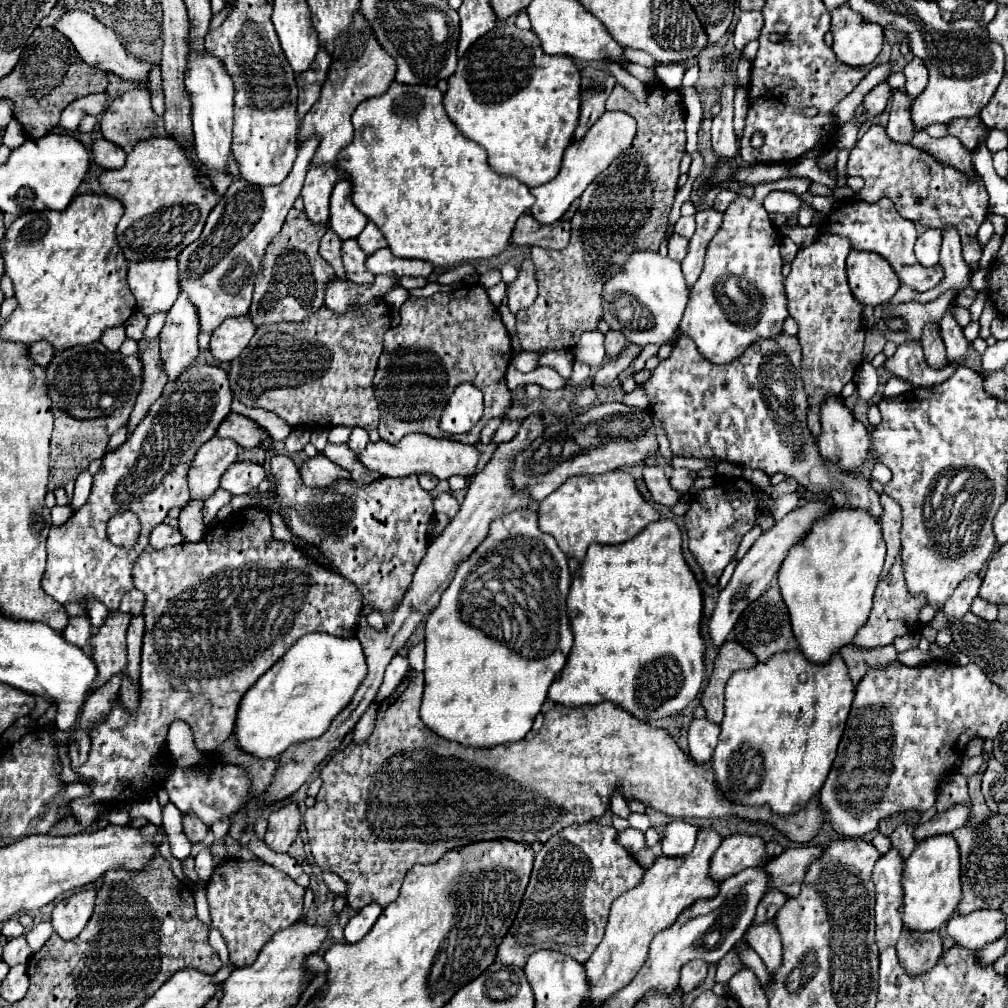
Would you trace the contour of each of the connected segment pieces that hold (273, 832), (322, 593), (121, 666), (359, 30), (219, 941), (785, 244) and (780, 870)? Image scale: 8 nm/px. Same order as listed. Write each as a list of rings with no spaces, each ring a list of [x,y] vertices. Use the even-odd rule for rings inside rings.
[[[296,802],[282,804],[268,816],[268,832],[264,836],[264,842],[276,852],[288,852],[290,844],[298,836],[300,820],[302,820],[302,814]]]
[[[260,508],[232,512],[226,520],[210,528],[206,538],[198,544],[180,544],[160,552],[144,550],[134,564],[132,578],[134,586],[146,594],[140,706],[136,716],[128,716],[120,702],[116,702],[112,714],[92,730],[88,760],[78,770],[78,776],[92,786],[92,796],[72,800],[72,814],[82,826],[98,818],[100,802],[140,802],[152,794],[154,786],[164,782],[170,766],[170,758],[166,756],[166,732],[174,720],[184,720],[192,728],[200,752],[214,752],[232,734],[242,696],[290,646],[310,632],[326,632],[338,638],[354,636],[356,618],[362,610],[358,588],[322,568],[318,562],[304,558],[294,544],[274,540],[270,516]],[[152,756],[160,756],[160,764],[152,764]]]
[[[110,612],[100,630],[92,636],[92,660],[98,666],[96,688],[106,684],[116,672],[126,670],[126,632],[132,614]]]
[[[356,12],[354,22],[348,28],[348,32],[344,32],[336,40],[334,54],[332,54],[332,66],[330,66],[328,78],[322,86],[320,100],[310,108],[310,112],[300,122],[298,144],[312,136],[320,136],[320,144],[316,148],[316,156],[310,162],[310,166],[332,164],[336,168],[340,148],[344,148],[344,144],[348,144],[352,140],[352,132],[354,132],[352,122],[350,122],[352,112],[356,110],[356,106],[362,100],[384,94],[386,88],[390,86],[390,82],[394,80],[394,72],[396,72],[396,62],[392,60],[392,56],[388,56],[380,48],[372,30],[368,28],[364,16],[360,12]]]
[[[213,925],[210,926],[209,933],[210,945],[219,955],[223,966],[226,966],[229,963],[229,953],[227,950],[225,950],[225,947],[227,947],[226,942],[224,941],[220,932],[216,928],[214,928]]]
[[[784,238],[782,240],[782,262],[784,264],[790,264],[794,260],[796,252],[798,252],[798,246],[790,238]]]
[[[802,844],[786,848],[778,858],[766,864],[768,874],[772,876],[770,886],[782,890],[786,896],[798,896],[804,872],[822,854],[824,854],[824,844]]]

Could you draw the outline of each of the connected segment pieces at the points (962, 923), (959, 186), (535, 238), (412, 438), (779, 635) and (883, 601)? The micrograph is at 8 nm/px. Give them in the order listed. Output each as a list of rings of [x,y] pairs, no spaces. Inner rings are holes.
[[[978,910],[966,916],[952,916],[944,926],[944,932],[954,938],[958,946],[968,950],[982,948],[988,942],[994,942],[1004,932],[1006,916],[1002,910]]]
[[[870,126],[864,136],[856,142],[848,158],[848,176],[864,178],[864,188],[854,196],[866,204],[888,196],[898,214],[912,220],[914,224],[922,224],[924,228],[956,228],[962,238],[962,256],[970,270],[978,268],[984,246],[978,240],[978,228],[988,214],[988,192],[984,182],[976,174],[970,180],[964,172],[954,166],[946,166],[938,162],[924,150],[918,150],[910,144],[896,144],[888,140],[888,134],[882,126]]]
[[[522,214],[512,234],[512,244],[542,246],[548,250],[564,250],[570,238],[570,222],[558,220],[556,224],[540,224],[532,214]]]
[[[408,434],[402,438],[400,444],[388,444],[384,440],[376,444],[368,444],[358,458],[368,470],[374,470],[382,476],[408,476],[408,474],[428,472],[428,474],[434,474],[438,480],[448,480],[454,474],[470,478],[480,460],[480,452],[476,450],[476,446],[470,446],[458,440],[446,440],[446,438],[434,440],[432,436]]]
[[[770,588],[758,600],[748,604],[748,608],[740,614],[740,618],[734,626],[734,638],[744,648],[748,648],[758,658],[758,662],[768,660],[776,652],[790,652],[790,650],[798,648],[798,644],[794,640],[794,634],[792,634],[792,628],[790,628],[788,608],[786,608],[778,588]]]
[[[900,558],[896,560],[896,564],[890,568],[890,574],[886,580],[882,580],[876,588],[874,594],[874,608],[870,612],[868,622],[858,630],[854,644],[856,648],[876,648],[876,646],[888,646],[894,642],[894,638],[908,634],[910,630],[914,630],[918,626],[918,612],[920,608],[926,604],[924,596],[912,596],[906,588],[904,582],[904,574],[902,574],[902,564]]]

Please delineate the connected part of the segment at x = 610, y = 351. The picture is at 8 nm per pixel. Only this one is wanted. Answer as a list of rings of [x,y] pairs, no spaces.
[[[608,332],[606,334],[606,356],[616,358],[626,348],[626,338],[620,332]]]

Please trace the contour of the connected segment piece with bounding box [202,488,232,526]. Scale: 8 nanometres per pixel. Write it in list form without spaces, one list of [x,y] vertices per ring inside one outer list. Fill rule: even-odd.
[[[219,488],[214,494],[206,500],[204,508],[202,510],[203,521],[206,526],[210,524],[215,518],[218,511],[226,504],[230,502],[232,495],[226,492],[224,489]]]

